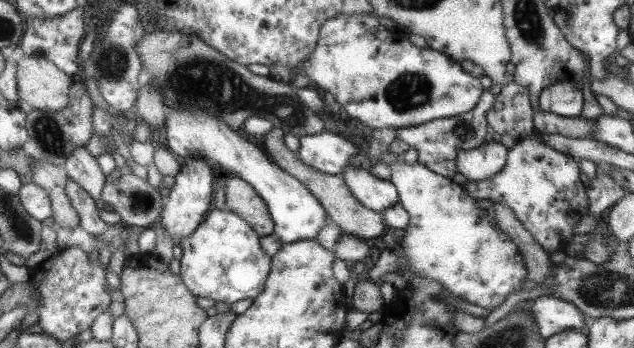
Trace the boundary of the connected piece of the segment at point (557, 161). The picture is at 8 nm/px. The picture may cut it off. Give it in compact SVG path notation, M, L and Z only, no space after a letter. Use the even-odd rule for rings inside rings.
M538 133L517 139L509 148L507 163L491 180L468 181L461 188L472 198L504 204L548 253L564 251L574 225L590 214L587 186L580 180L579 162L546 145Z

